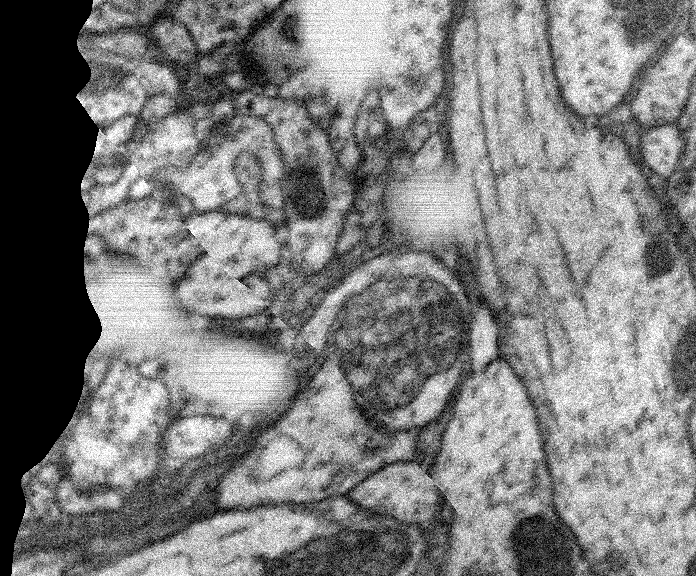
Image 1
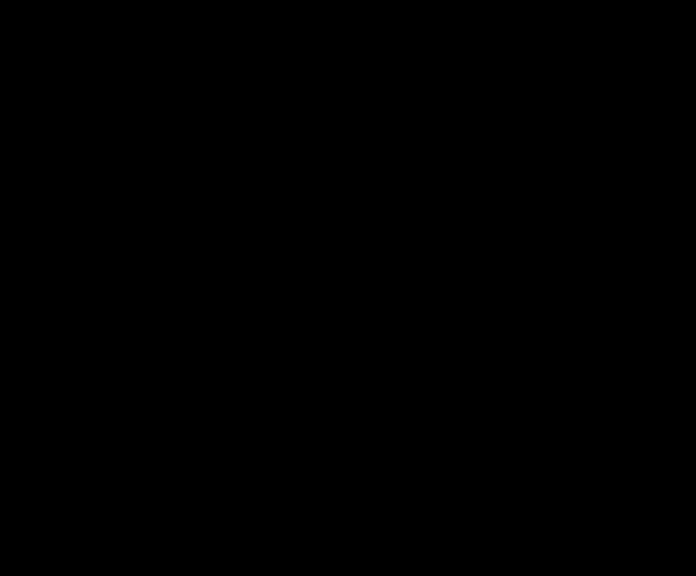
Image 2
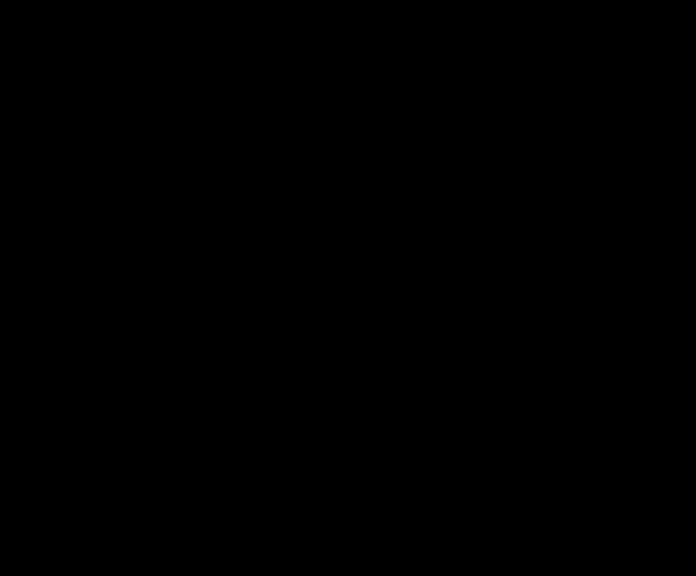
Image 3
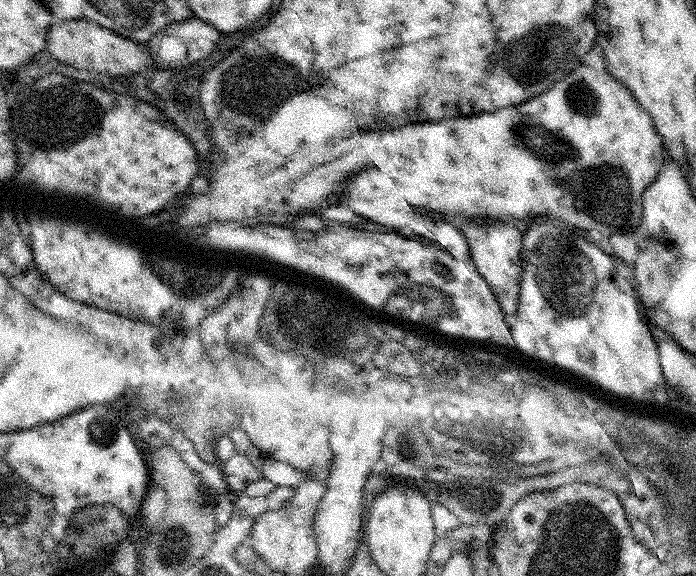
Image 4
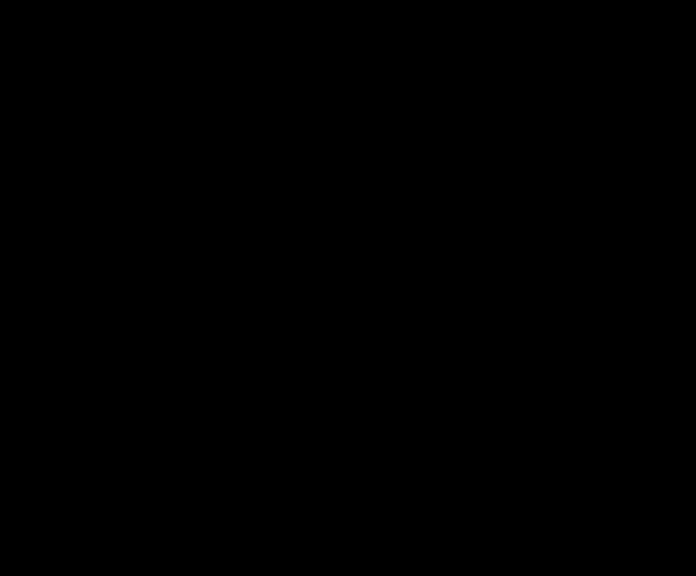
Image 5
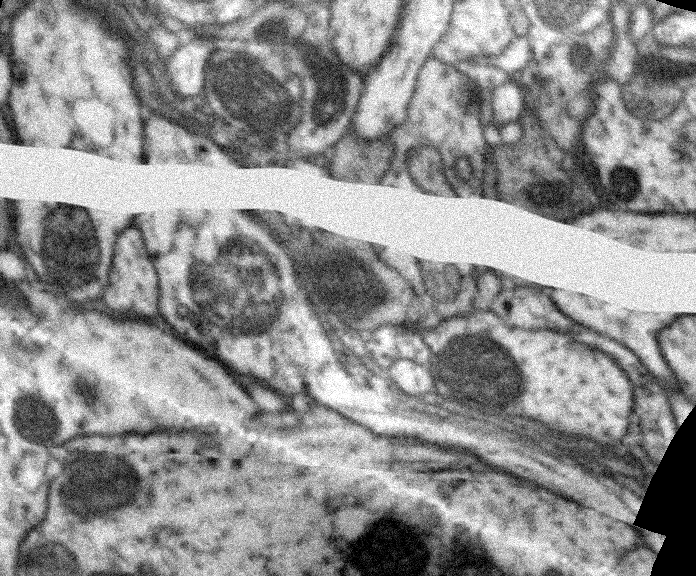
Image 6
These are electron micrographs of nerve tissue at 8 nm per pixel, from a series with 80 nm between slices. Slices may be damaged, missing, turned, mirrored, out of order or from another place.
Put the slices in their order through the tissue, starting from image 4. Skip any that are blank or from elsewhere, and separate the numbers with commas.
4, 6, 1

